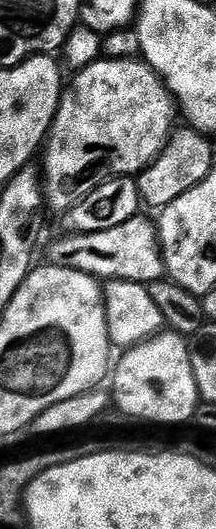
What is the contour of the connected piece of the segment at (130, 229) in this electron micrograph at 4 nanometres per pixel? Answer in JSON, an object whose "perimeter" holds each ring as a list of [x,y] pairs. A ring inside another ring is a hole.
{"perimeter":[[[143,217],[129,219],[116,228],[101,229],[100,232],[66,234],[54,241],[56,243],[51,247],[51,255],[55,259],[52,260],[70,261],[96,277],[105,275],[109,279],[150,285],[162,280],[165,275],[156,224]]]}

